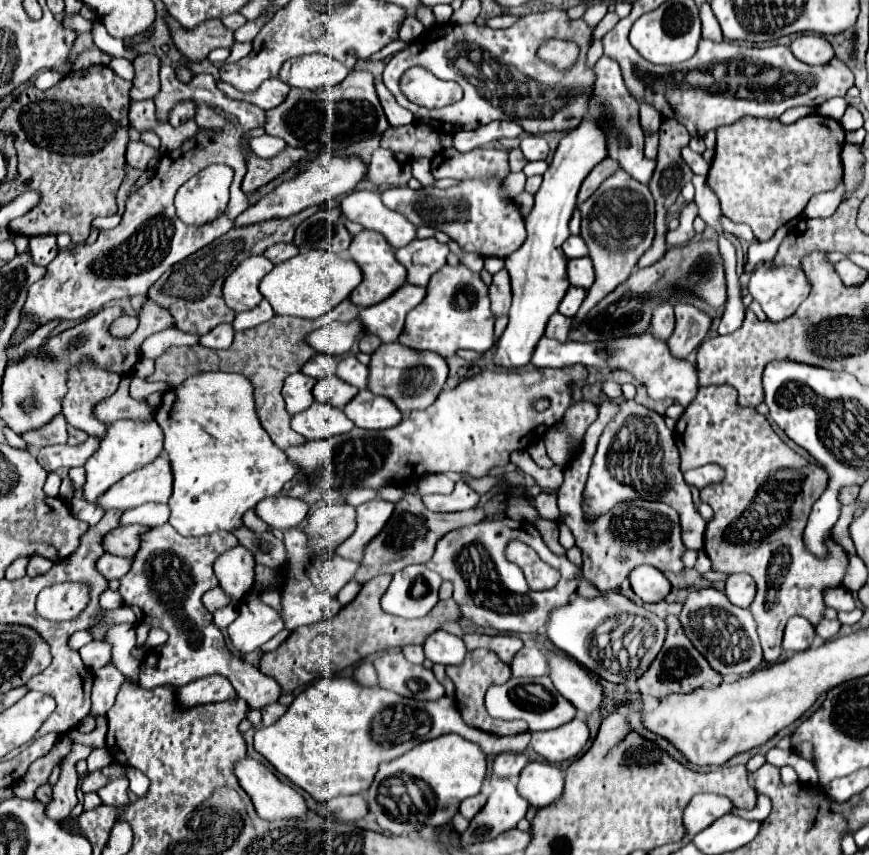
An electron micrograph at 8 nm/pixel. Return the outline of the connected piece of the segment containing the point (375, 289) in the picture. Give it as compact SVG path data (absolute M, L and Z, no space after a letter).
M360 231L358 235L354 235L352 243L350 243L350 259L362 269L362 283L352 291L350 301L356 307L370 307L376 305L380 301L384 301L386 297L390 297L398 287L402 287L406 283L406 269L396 261L394 257L394 249L388 245L388 241L376 233L376 231Z

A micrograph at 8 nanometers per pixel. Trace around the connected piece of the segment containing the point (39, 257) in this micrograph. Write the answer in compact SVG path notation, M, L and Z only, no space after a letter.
M44 235L44 237L32 237L30 239L30 253L34 257L36 265L48 265L56 253L56 237L54 235Z

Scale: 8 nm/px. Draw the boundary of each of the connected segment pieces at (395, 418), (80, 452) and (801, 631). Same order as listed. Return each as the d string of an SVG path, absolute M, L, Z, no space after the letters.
M368 389L360 391L346 407L344 413L356 427L362 429L388 429L400 423L402 415L386 397L372 395Z
M90 437L86 439L82 445L70 447L70 445L50 445L50 447L42 447L36 455L36 461L48 471L56 471L60 467L82 467L86 463L86 459L98 449L98 439Z
M792 617L786 625L786 631L784 631L784 643L782 647L788 651L788 653L798 653L798 651L804 651L812 645L816 637L816 631L812 627L812 623L804 617Z

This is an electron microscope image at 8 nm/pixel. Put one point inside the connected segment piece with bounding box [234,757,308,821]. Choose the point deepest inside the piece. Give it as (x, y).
(274, 799)

